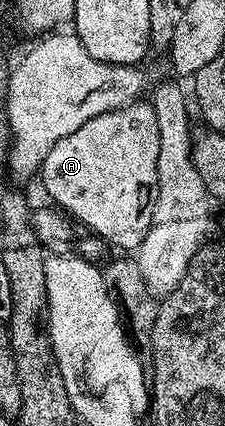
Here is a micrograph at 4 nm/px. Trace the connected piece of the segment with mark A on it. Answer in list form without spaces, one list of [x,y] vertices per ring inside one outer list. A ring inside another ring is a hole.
[[[142,103],[125,104],[122,108],[108,110],[108,114],[100,114],[89,122],[84,122],[84,126],[80,126],[80,130],[72,130],[72,134],[68,134],[68,138],[60,138],[60,142],[56,142],[56,146],[52,146],[52,150],[48,150],[48,158],[44,158],[40,169],[42,188],[55,200],[51,201],[61,211],[77,221],[79,225],[82,223],[86,230],[106,241],[107,245],[114,247],[115,244],[118,248],[130,248],[130,250],[136,250],[142,245],[148,230],[152,226],[152,210],[156,206],[156,190],[158,189],[158,183],[156,182],[156,158],[160,155],[160,130],[156,126],[156,110],[153,103]]]

